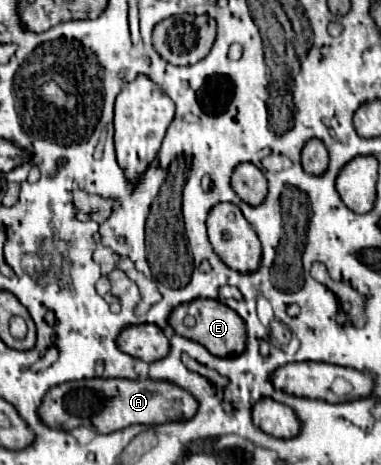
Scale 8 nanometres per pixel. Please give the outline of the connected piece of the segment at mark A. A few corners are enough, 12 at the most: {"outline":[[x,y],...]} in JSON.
{"outline":[[81,379],[53,387],[49,427],[113,433],[197,413],[171,381]]}

